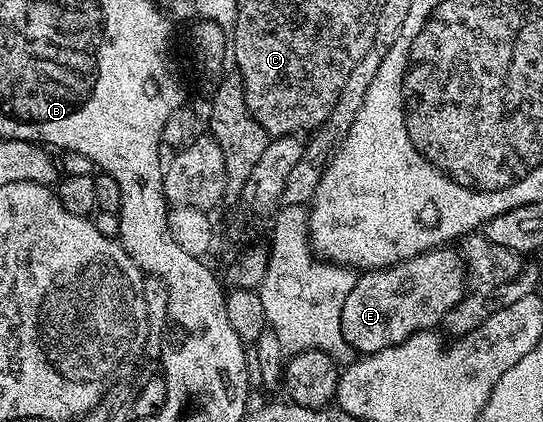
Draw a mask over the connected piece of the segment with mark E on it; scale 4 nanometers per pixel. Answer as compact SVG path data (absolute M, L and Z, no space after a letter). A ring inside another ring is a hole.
M438 247L406 261L363 272L342 307L342 333L353 352L373 355L406 341L414 333L439 328L446 313L466 294L466 264L459 250Z

